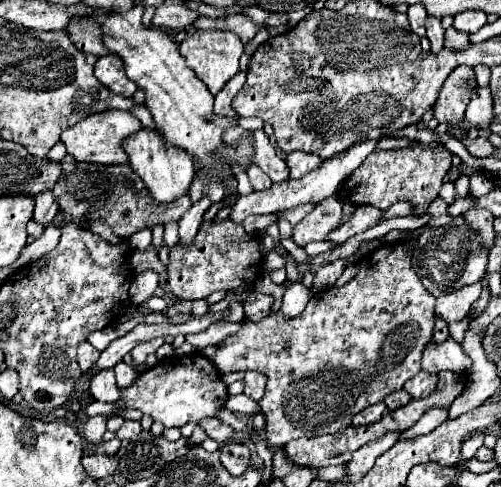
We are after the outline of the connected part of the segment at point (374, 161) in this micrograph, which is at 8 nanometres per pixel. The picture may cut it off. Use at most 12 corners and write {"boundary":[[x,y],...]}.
{"boundary":[[379,149],[345,179],[351,205],[423,209],[453,153]]}

